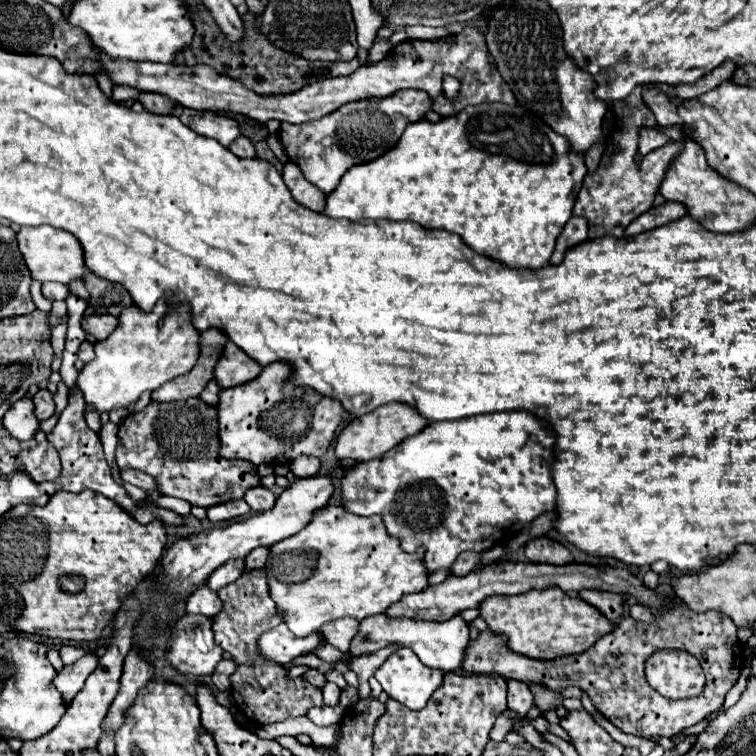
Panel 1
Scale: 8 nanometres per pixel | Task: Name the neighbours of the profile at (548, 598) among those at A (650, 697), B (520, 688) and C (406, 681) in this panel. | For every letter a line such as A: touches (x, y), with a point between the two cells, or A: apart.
A: touches (545, 659)
B: apart
C: apart

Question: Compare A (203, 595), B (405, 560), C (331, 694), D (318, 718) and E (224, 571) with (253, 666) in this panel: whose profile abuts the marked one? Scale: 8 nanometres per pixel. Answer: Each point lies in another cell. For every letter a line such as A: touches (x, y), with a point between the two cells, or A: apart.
A: touches (222, 605)
B: touches (271, 596)
C: touches (322, 697)
D: touches (314, 707)
E: touches (230, 583)

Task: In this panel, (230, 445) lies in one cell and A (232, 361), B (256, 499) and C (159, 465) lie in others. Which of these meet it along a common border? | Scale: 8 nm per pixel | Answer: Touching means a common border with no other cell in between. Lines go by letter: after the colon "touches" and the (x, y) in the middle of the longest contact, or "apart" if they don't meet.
A: touches (245, 382)
B: apart
C: touches (220, 445)

